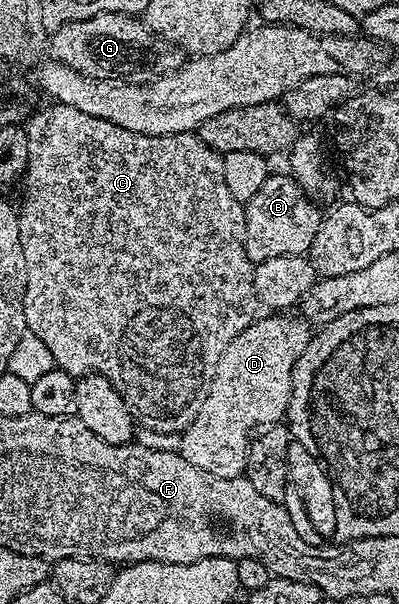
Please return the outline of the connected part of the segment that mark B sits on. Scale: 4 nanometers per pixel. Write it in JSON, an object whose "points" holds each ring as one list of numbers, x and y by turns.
{"points":[[271,173,260,185,256,197,244,204,244,249,253,264,268,261,268,257,306,255,324,218,323,208,289,174]]}

